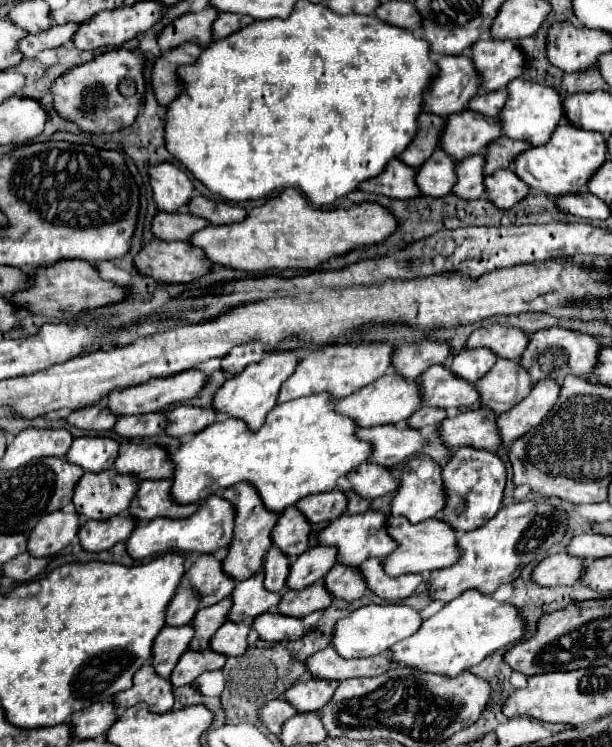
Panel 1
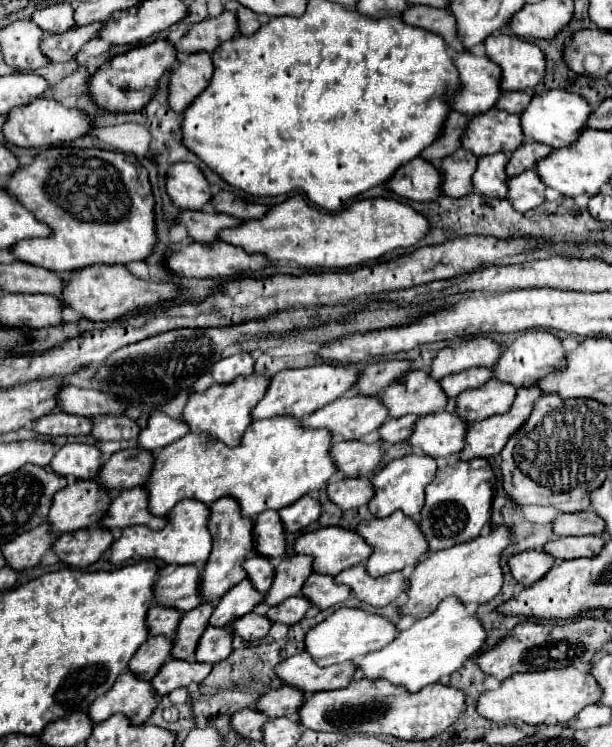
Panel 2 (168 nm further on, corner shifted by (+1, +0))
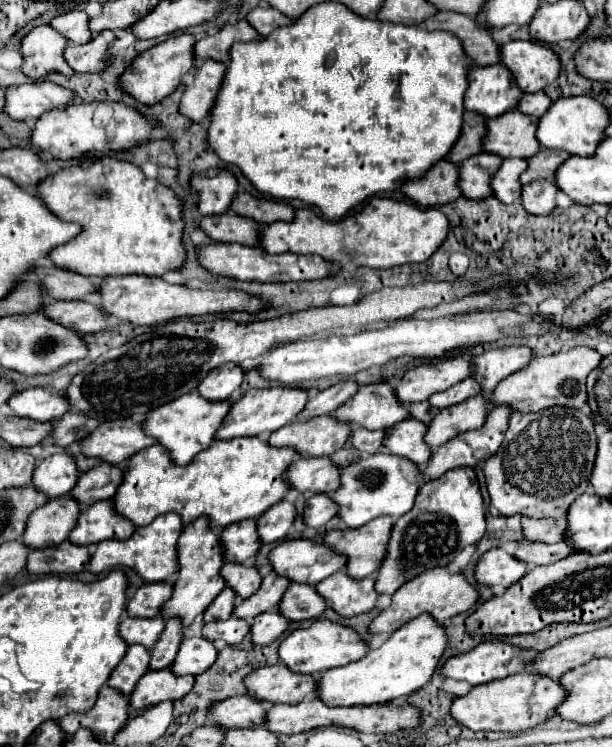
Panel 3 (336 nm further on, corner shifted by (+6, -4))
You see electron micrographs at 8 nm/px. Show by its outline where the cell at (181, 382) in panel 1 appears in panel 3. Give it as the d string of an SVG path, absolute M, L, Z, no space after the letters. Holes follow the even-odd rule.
M24 389L8 399L8 407L14 415L34 419L34 421L52 421L66 413L66 397L58 395L56 389Z

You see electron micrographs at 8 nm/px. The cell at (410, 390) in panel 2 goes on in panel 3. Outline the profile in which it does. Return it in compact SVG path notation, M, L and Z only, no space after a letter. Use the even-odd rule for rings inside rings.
M380 381L358 387L356 395L338 407L332 417L350 425L356 423L364 429L390 429L406 419L408 413L404 405L394 401L394 389Z

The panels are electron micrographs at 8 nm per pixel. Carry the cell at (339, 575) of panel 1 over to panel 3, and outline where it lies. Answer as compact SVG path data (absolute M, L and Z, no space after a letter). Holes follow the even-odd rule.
M290 583L282 601L278 603L278 613L288 621L316 619L324 609L326 609L326 601L318 597L316 589L300 583Z

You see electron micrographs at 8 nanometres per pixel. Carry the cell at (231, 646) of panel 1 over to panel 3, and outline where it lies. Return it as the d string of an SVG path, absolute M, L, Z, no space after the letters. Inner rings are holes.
M184 637L170 669L178 673L178 677L180 675L198 675L216 661L216 655L218 651L214 643L206 641L204 637L190 637L190 639Z

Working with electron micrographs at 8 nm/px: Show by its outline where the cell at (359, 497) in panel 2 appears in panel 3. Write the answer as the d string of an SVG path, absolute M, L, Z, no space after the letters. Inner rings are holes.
M312 495L304 503L304 525L318 529L326 525L334 517L334 513L338 513L338 509L334 509L334 501L330 501L328 495Z

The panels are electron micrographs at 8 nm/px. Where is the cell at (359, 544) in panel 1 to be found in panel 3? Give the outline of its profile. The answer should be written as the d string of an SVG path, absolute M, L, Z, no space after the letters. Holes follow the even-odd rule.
M308 539L278 543L268 553L268 559L278 575L304 585L316 585L346 567L346 561L342 561L342 557L338 557L332 549Z

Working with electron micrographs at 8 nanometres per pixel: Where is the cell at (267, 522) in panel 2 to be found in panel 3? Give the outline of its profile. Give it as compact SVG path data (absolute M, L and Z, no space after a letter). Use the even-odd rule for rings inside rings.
M244 519L234 525L228 525L220 533L220 545L224 551L224 559L250 565L260 547L258 533L256 533L256 521Z

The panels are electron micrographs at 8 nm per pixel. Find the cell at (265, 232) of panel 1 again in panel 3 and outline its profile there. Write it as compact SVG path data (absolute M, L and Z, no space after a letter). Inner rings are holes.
M374 197L362 211L348 215L344 221L326 221L312 209L298 209L294 221L276 221L264 227L260 233L260 245L268 253L316 253L340 265L354 263L376 269L384 265L384 269L390 269L406 263L424 263L444 243L446 235L448 219L438 209L424 209L406 201Z

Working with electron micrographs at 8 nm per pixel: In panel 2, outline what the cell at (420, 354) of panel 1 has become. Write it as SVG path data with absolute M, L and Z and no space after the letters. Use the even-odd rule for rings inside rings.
M385 359L379 363L367 365L363 369L359 393L363 395L383 393L393 381L401 379L411 369L411 365L413 365L411 359Z

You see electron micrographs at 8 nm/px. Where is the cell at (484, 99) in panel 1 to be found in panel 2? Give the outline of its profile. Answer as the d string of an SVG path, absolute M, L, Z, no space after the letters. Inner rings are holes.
M507 91L499 97L499 101L495 103L495 109L507 111L507 113L521 113L529 101L531 101L531 95L527 91Z

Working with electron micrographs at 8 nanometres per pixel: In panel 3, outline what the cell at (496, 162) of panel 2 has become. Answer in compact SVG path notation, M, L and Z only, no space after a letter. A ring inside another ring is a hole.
M506 159L506 165L498 169L498 177L494 177L494 195L502 203L514 203L514 199L520 199L522 185L520 175L526 171L528 161L526 159Z

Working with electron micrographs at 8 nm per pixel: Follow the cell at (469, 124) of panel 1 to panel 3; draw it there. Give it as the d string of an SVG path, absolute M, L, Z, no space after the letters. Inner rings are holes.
M512 111L494 119L488 119L488 135L484 141L486 153L498 153L500 157L530 159L540 151L536 139L538 119Z

